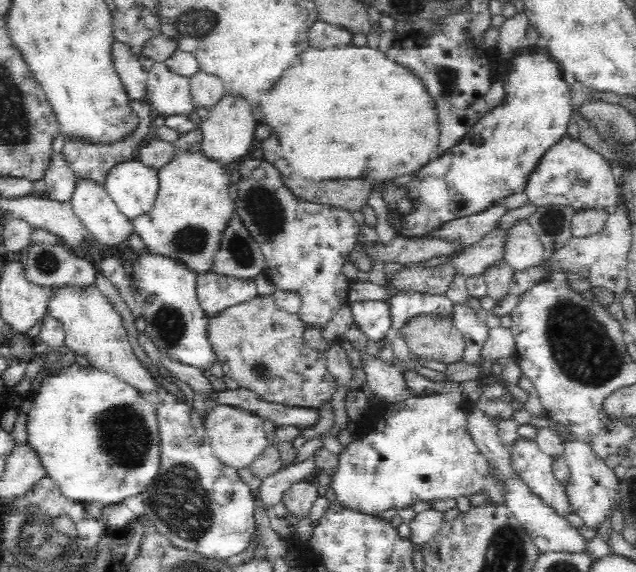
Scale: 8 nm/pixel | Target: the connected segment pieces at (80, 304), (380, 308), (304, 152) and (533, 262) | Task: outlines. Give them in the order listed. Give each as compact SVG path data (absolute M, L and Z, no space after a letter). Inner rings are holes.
M66 287L52 292L51 296L48 316L63 323L65 345L74 354L86 356L91 367L128 383L140 391L140 394L154 394L164 388L164 383L158 382L134 354L127 340L122 318L114 311L113 304L100 293L98 287L88 289L86 292L78 292Z
M364 300L351 305L354 322L362 333L368 337L368 342L376 344L385 339L392 328L392 311L388 301Z
M338 45L337 47L326 48L326 50L306 50L304 54L300 54L298 58L300 62L294 64L288 72L284 72L284 78L280 78L280 82L273 88L272 100L270 104L264 108L266 110L265 120L267 124L274 126L272 134L276 134L280 138L284 156L288 158L290 166L294 166L296 170L300 170L302 174L310 176L307 181L314 180L334 180L336 178L356 178L366 179L372 182L384 182L396 176L404 176L411 174L414 170L418 170L420 166L424 166L432 156L435 156L438 145L440 144L440 121L432 95L427 91L424 81L416 76L411 70L404 68L400 62L396 62L387 57L387 54L367 46Z
M521 220L509 230L504 260L516 273L538 266L548 256L542 241L527 220Z

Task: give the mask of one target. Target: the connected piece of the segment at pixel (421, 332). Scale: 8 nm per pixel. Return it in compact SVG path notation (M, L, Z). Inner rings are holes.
M418 316L403 328L404 339L412 356L426 361L454 364L463 360L466 343L450 317Z

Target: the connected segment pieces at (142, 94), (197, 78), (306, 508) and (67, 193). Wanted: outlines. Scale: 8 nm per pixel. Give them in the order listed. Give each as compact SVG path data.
M116 42L113 44L113 56L115 56L115 67L126 87L130 100L146 100L148 94L148 71L134 56L128 48Z
M199 70L189 77L189 85L193 109L204 108L210 112L225 97L223 82L207 72Z
M308 480L293 484L283 494L281 507L298 520L310 519L310 512L321 488L315 481Z
M62 152L53 153L51 165L43 179L47 186L45 196L58 202L71 202L78 180L72 168L64 161Z

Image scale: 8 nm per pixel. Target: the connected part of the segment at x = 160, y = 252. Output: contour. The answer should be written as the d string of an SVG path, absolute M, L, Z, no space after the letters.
M178 150L170 164L159 170L159 189L152 208L133 219L136 232L145 244L145 253L152 257L164 257L198 276L212 271L216 253L220 250L225 230L235 213L235 200L228 195L230 176L224 167L204 158L199 151Z

